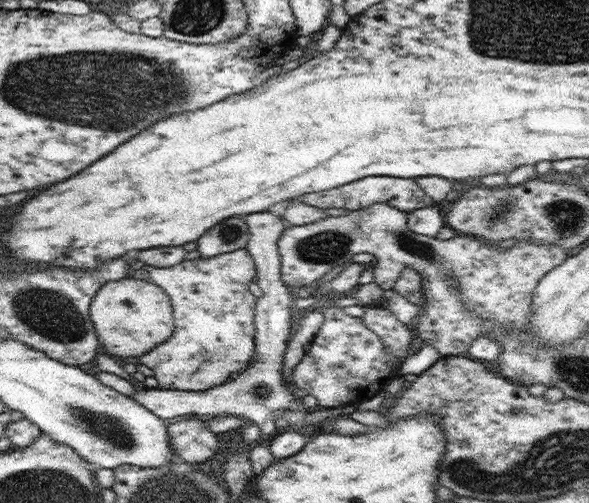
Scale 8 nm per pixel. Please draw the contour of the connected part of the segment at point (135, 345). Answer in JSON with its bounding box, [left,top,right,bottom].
[90,279,173,357]

